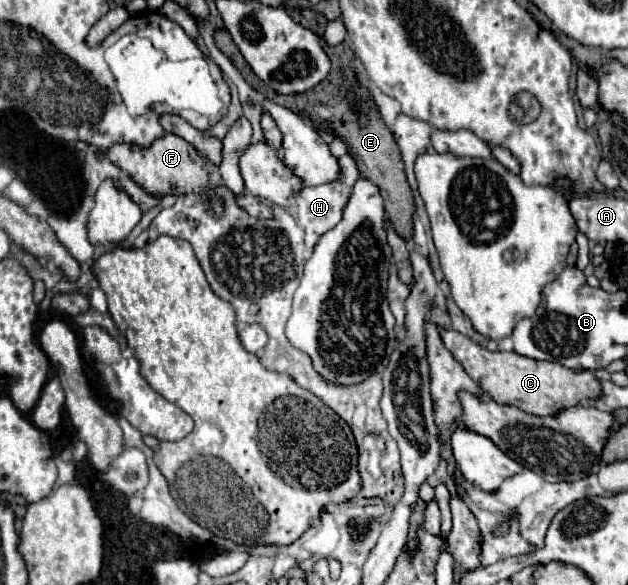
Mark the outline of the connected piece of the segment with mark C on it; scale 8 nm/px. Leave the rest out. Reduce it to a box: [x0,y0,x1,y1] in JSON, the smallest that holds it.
[440,328,600,416]

